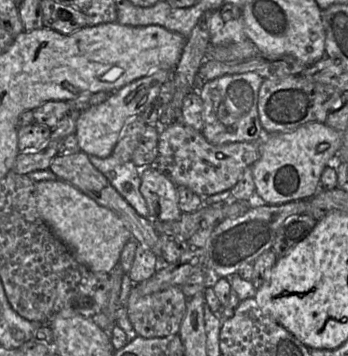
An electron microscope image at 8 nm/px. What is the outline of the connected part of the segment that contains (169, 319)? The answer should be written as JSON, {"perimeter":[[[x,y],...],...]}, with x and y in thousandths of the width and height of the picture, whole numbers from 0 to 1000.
{"perimeter":[[[388,801],[374,817],[359,862],[394,944],[463,949],[514,935],[537,851],[540,837],[514,803],[405,829]]]}

